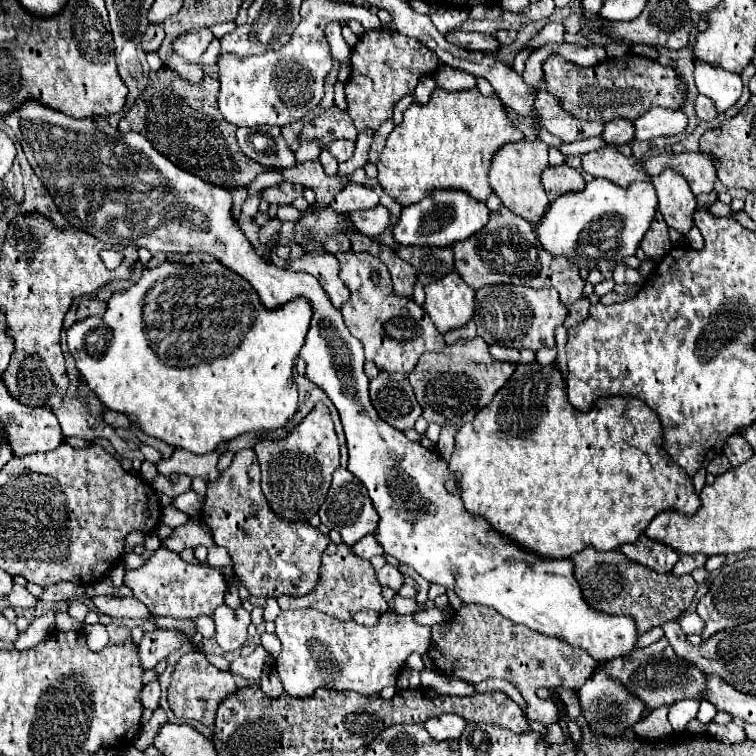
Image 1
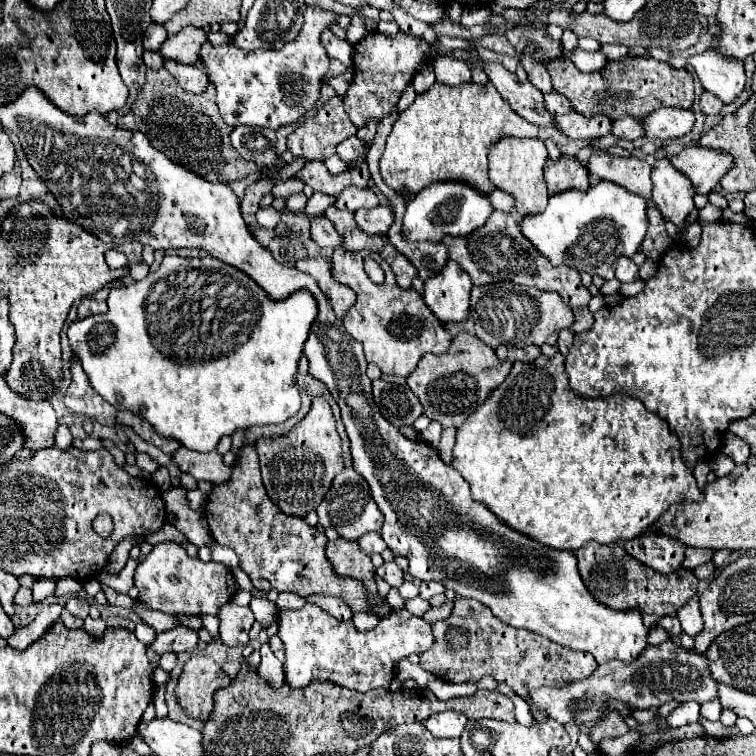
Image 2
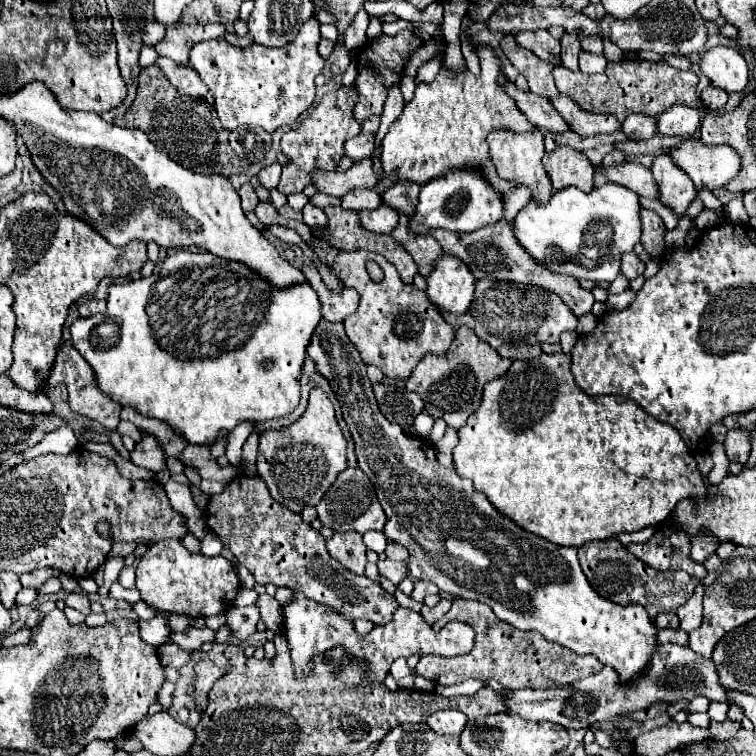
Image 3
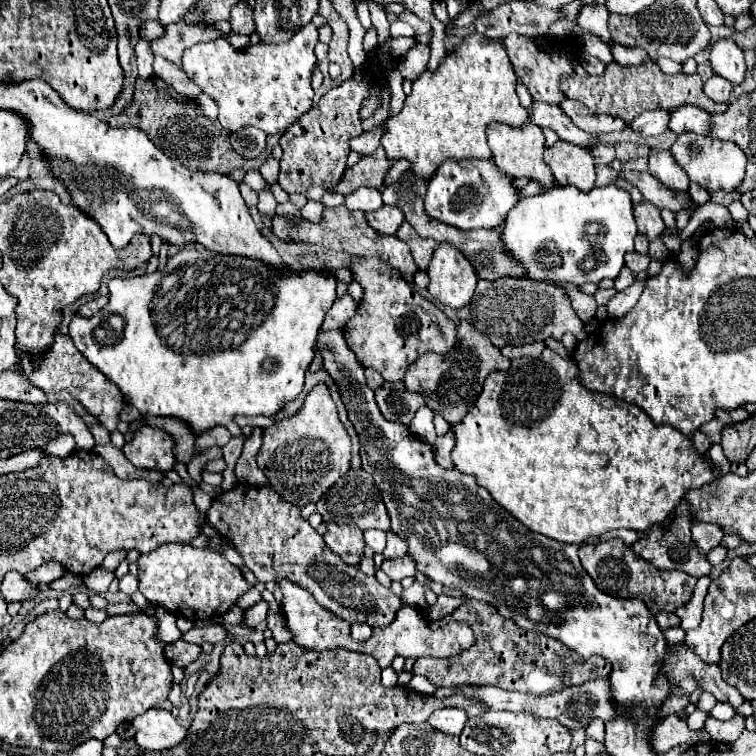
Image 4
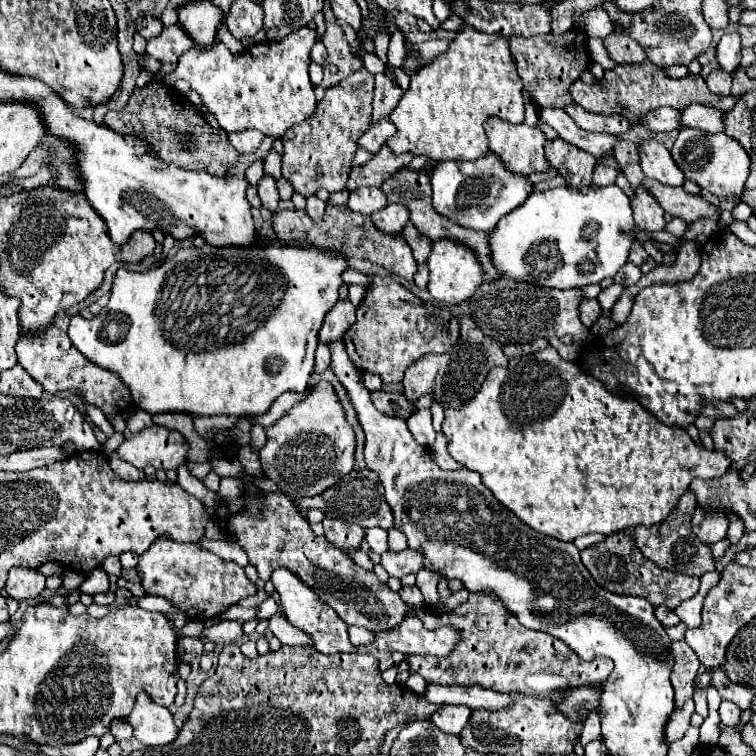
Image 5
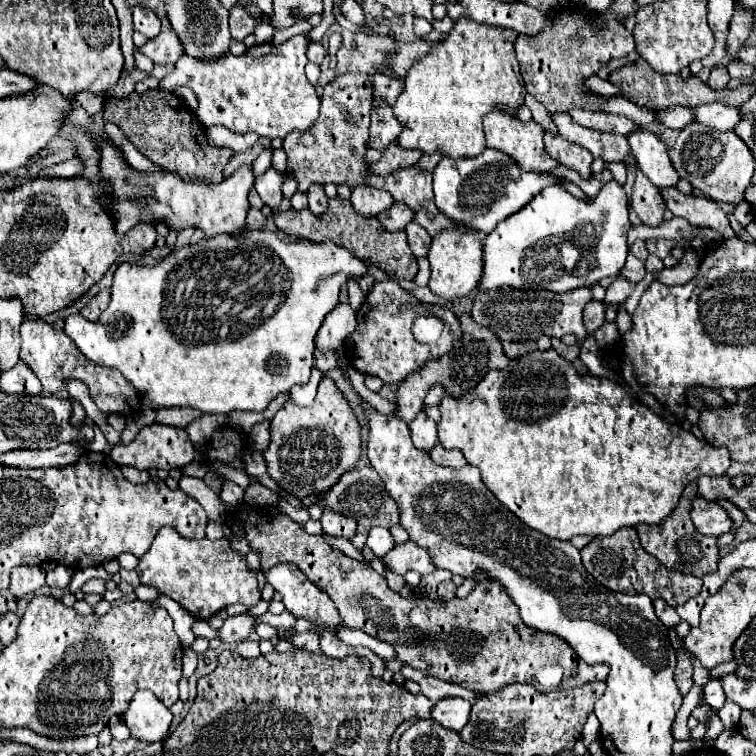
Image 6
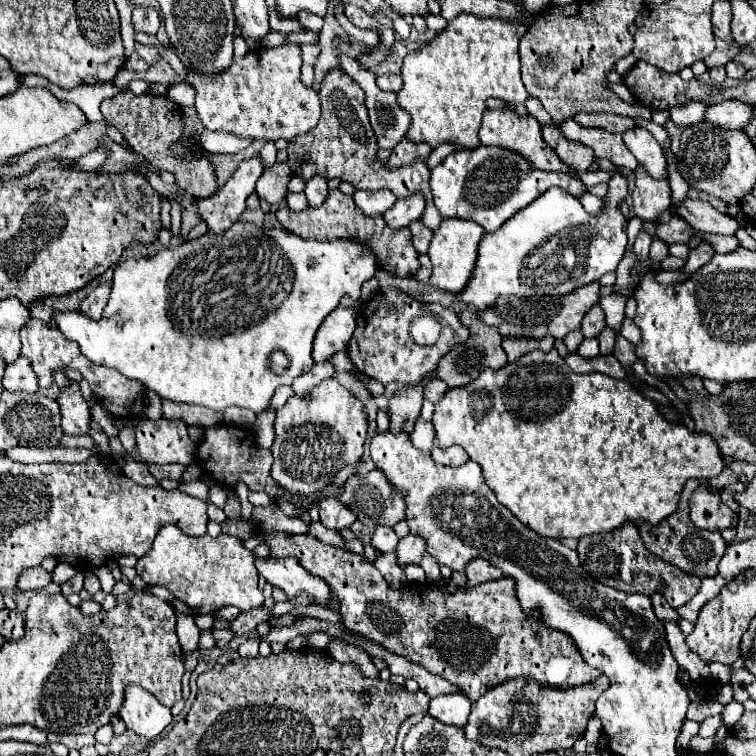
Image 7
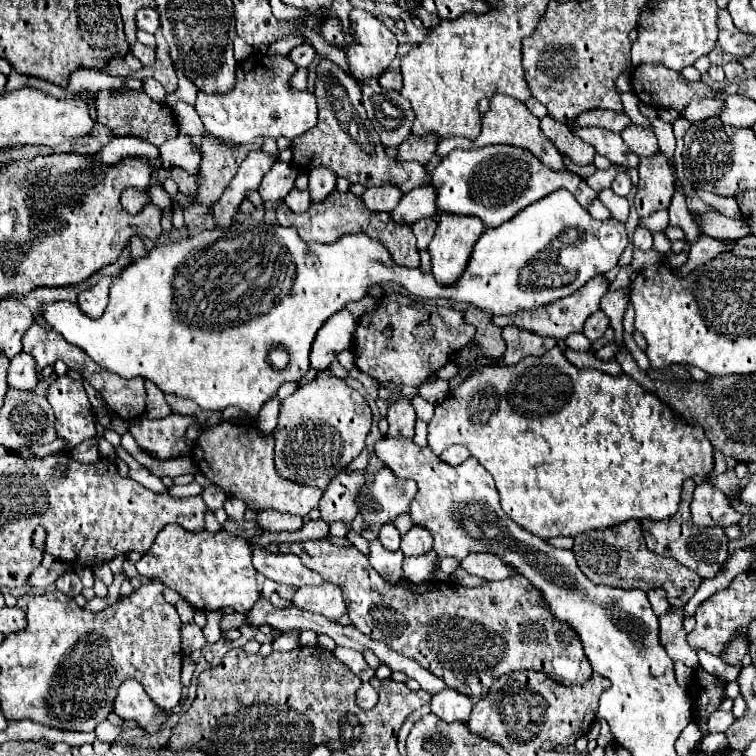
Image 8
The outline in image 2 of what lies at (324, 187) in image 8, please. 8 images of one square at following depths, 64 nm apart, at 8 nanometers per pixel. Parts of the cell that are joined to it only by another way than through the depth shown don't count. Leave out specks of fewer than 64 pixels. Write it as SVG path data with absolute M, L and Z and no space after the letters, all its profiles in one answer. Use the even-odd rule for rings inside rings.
M320 214L320 216L308 216L310 220L310 236L312 240L322 246L322 248L336 248L342 244L342 238L340 234L334 230L332 222Z

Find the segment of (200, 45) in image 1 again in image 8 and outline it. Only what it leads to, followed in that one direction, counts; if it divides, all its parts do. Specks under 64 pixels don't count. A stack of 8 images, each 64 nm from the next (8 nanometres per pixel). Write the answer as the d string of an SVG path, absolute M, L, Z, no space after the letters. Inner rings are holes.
M136 42L136 44L130 48L130 52L132 52L132 56L136 56L144 66L150 66L152 60L154 60L154 50L148 48L148 46L144 46L144 44L140 44L140 42Z

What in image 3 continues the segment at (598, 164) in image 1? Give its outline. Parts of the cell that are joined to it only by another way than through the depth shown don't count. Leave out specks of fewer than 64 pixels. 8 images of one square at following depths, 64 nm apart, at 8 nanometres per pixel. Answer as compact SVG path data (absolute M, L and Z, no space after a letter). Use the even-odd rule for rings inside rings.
M624 162L614 168L602 166L602 172L610 178L610 182L630 188L638 196L644 196L650 200L658 200L658 196L660 196L660 192L656 192L656 182L652 180L650 168L644 168L638 162Z

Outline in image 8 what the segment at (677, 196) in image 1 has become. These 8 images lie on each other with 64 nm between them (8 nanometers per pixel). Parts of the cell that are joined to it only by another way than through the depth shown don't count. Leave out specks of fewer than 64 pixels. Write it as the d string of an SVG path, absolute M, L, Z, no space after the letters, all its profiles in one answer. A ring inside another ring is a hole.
M630 124L628 128L624 128L622 138L630 146L630 150L638 156L652 156L658 150L658 140L656 140L654 132L646 126Z

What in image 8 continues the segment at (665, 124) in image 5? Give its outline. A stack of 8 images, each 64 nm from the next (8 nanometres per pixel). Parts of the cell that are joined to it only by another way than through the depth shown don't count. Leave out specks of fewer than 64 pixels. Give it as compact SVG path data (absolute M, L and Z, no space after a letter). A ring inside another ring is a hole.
M692 98L680 116L688 118L690 122L700 122L710 116L716 116L720 108L724 108L724 100L720 98Z

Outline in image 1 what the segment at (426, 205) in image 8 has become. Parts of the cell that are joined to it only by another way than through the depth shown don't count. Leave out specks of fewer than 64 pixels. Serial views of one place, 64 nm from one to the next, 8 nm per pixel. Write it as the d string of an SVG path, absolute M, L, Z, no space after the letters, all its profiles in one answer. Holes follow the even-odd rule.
M376 206L372 210L360 210L350 214L352 224L356 226L358 232L366 236L378 236L390 226L390 212L384 206Z

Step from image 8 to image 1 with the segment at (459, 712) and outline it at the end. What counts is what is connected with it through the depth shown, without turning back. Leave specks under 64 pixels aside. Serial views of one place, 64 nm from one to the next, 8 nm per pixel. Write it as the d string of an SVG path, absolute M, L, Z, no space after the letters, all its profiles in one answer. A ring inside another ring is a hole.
M440 714L440 716L430 718L424 726L426 726L428 734L438 742L440 740L458 740L466 726L466 720L460 718L458 714Z

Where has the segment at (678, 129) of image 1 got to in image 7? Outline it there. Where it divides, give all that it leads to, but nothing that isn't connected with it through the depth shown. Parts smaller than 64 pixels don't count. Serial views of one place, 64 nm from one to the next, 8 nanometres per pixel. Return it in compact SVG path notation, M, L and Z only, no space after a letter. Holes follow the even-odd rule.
M726 100L720 104L712 104L706 112L706 120L722 126L722 128L744 128L748 120L752 120L752 104L744 104L740 100Z

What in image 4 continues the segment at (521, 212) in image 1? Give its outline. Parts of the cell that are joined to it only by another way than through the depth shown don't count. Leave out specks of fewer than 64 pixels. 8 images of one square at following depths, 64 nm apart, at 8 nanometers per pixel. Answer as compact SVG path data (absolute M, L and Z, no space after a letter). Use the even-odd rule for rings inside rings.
M528 122L524 128L508 128L506 124L490 124L488 126L488 146L492 150L492 158L496 162L496 166L514 176L514 178L522 178L528 176L532 180L538 180L544 184L544 188L552 188L554 186L554 176L552 170L548 168L548 164L544 164L542 152L544 152L544 134L542 130Z

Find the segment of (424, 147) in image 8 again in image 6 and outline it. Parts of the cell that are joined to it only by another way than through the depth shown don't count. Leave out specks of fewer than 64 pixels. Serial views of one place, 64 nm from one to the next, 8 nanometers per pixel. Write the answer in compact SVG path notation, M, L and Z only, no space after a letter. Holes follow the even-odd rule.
M390 144L390 148L384 150L384 156L380 162L376 164L370 164L370 170L374 174L380 174L380 176L386 176L398 168L406 168L406 166L414 166L420 158L422 158L424 152L416 152L416 148L412 150L406 150L406 148L400 148L400 144Z

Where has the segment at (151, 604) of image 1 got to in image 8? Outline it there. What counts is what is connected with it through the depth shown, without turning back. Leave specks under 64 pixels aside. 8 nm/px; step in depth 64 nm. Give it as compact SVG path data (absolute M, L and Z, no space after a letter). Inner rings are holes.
M164 526L152 548L136 562L136 568L140 576L160 578L196 610L222 610L228 606L246 614L260 598L256 570L252 568L250 542L228 534L226 530L188 532L178 526Z

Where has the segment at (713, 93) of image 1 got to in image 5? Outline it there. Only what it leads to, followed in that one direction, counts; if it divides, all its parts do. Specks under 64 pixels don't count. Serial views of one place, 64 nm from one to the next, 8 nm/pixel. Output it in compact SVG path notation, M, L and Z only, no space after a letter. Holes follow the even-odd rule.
M730 32L724 34L720 44L718 44L718 62L726 72L736 72L740 68L740 34L738 32Z

